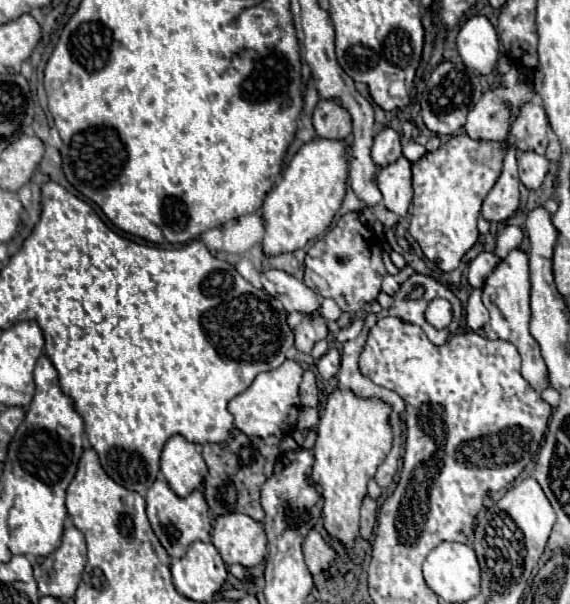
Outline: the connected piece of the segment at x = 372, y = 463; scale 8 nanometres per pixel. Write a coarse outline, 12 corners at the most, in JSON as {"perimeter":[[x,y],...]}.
{"perimeter":[[337,387],[311,479],[327,533],[359,535],[367,481],[393,443],[389,403]]}

